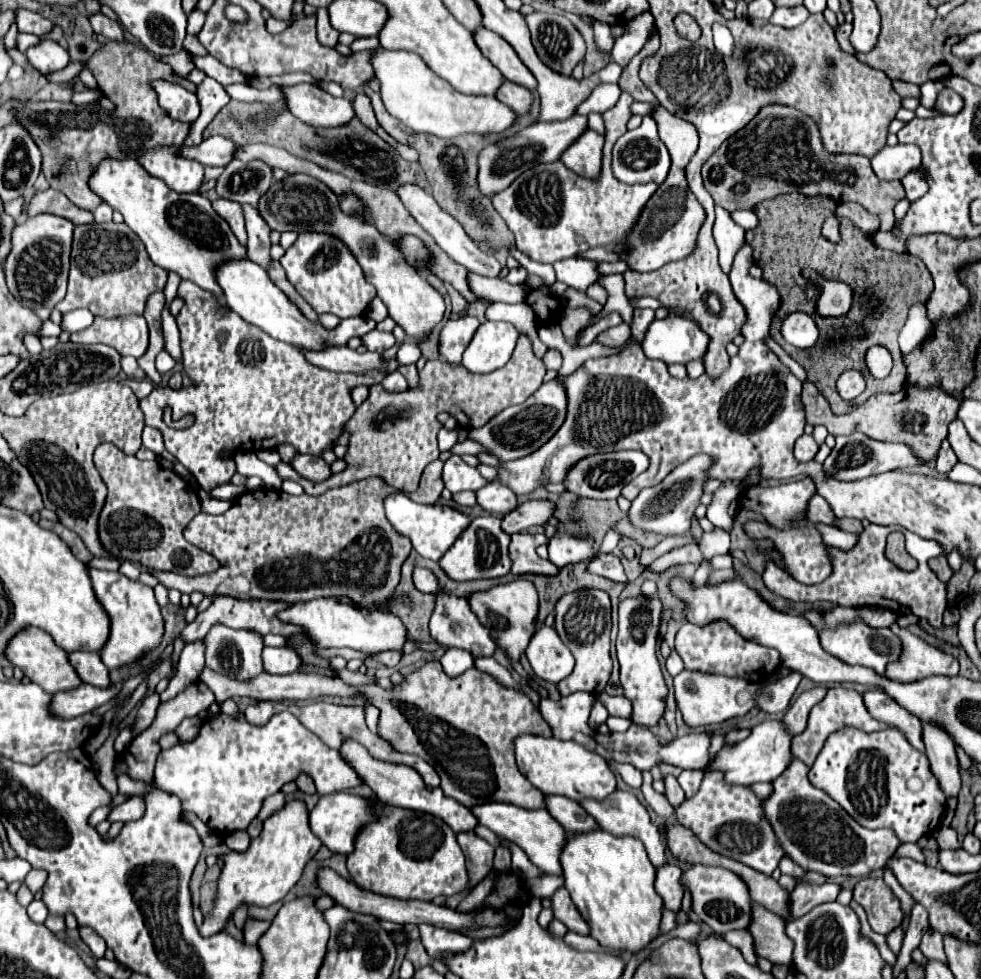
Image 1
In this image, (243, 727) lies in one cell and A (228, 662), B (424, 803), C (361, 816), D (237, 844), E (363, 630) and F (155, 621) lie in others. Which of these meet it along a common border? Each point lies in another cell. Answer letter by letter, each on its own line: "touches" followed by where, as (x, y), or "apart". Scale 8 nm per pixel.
A: apart
B: touches (349, 766)
C: touches (334, 792)
D: touches (234, 832)
E: apart
F: apart

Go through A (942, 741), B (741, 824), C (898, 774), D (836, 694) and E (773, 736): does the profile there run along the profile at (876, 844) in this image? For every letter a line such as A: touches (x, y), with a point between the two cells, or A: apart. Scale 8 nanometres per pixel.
A: apart
B: touches (772, 828)
C: touches (848, 813)
D: touches (802, 761)
E: touches (783, 771)

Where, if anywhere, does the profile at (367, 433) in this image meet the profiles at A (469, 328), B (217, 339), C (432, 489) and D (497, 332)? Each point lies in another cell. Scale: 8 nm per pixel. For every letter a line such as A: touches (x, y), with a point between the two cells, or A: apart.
A: touches (449, 363)
B: touches (348, 419)
C: touches (429, 463)
D: touches (495, 369)

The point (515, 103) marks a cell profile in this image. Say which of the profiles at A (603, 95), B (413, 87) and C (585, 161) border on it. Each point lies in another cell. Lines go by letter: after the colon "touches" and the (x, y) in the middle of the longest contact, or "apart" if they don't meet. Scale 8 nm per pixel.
A: apart
B: touches (505, 105)
C: apart

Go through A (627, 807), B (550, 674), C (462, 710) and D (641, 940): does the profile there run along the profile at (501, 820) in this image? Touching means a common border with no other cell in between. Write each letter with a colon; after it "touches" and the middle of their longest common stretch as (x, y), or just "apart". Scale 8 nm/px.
A: apart
B: apart
C: touches (507, 803)
D: touches (560, 854)

